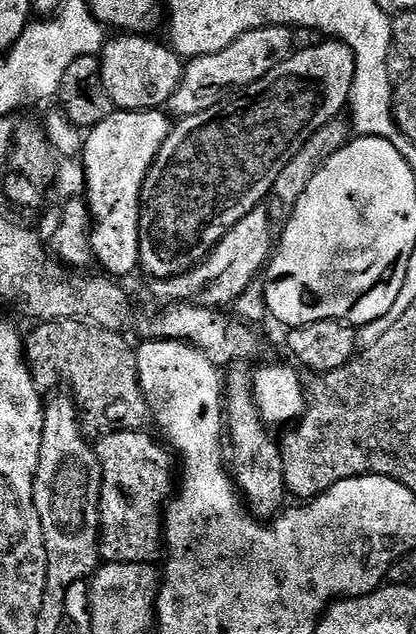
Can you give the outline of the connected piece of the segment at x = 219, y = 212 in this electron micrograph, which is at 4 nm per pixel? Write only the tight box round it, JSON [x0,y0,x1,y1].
[140,41,356,280]

